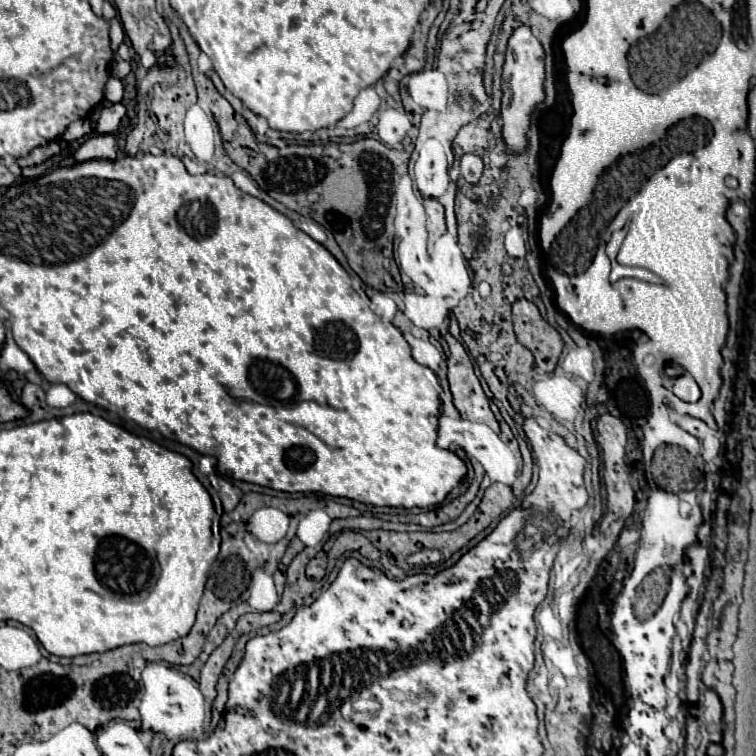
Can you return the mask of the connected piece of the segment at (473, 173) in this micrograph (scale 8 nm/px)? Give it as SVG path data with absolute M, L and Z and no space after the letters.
M464 154L462 156L462 162L460 162L460 170L462 170L462 176L466 182L470 184L476 184L482 176L482 158L476 156L476 154Z

